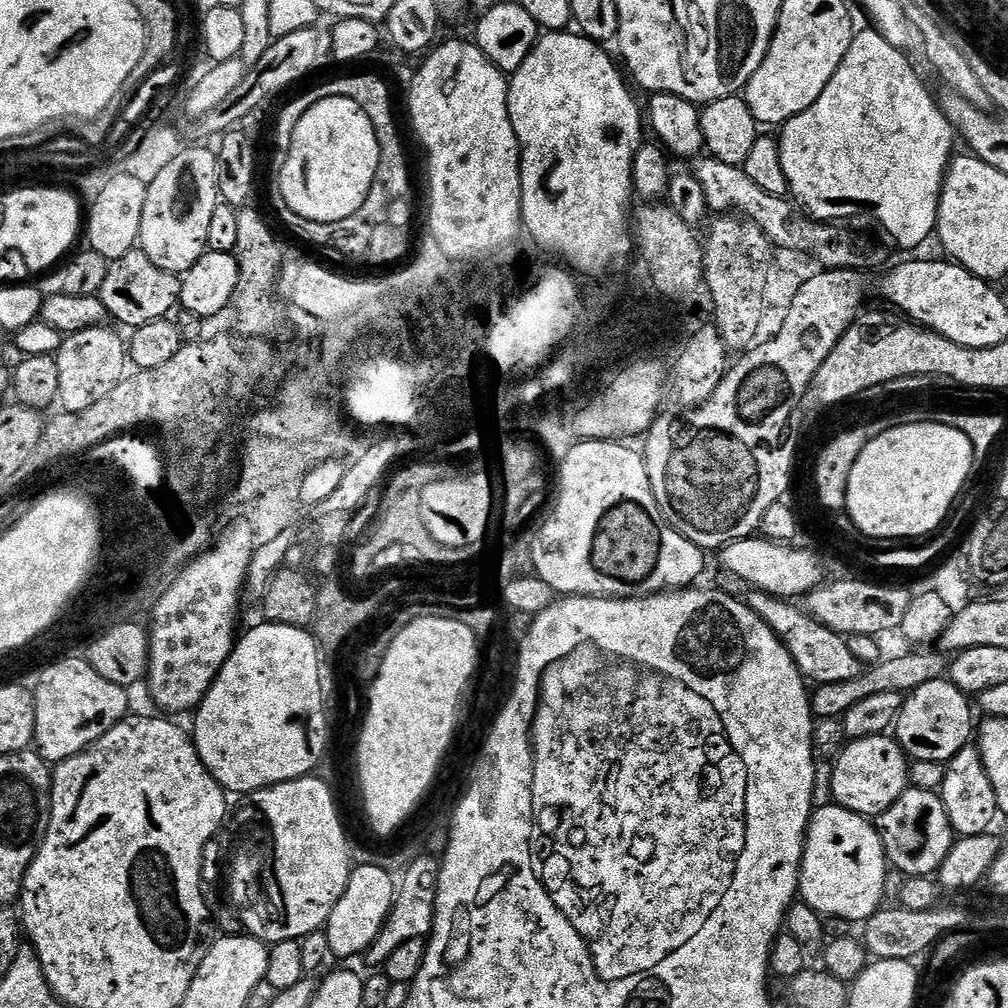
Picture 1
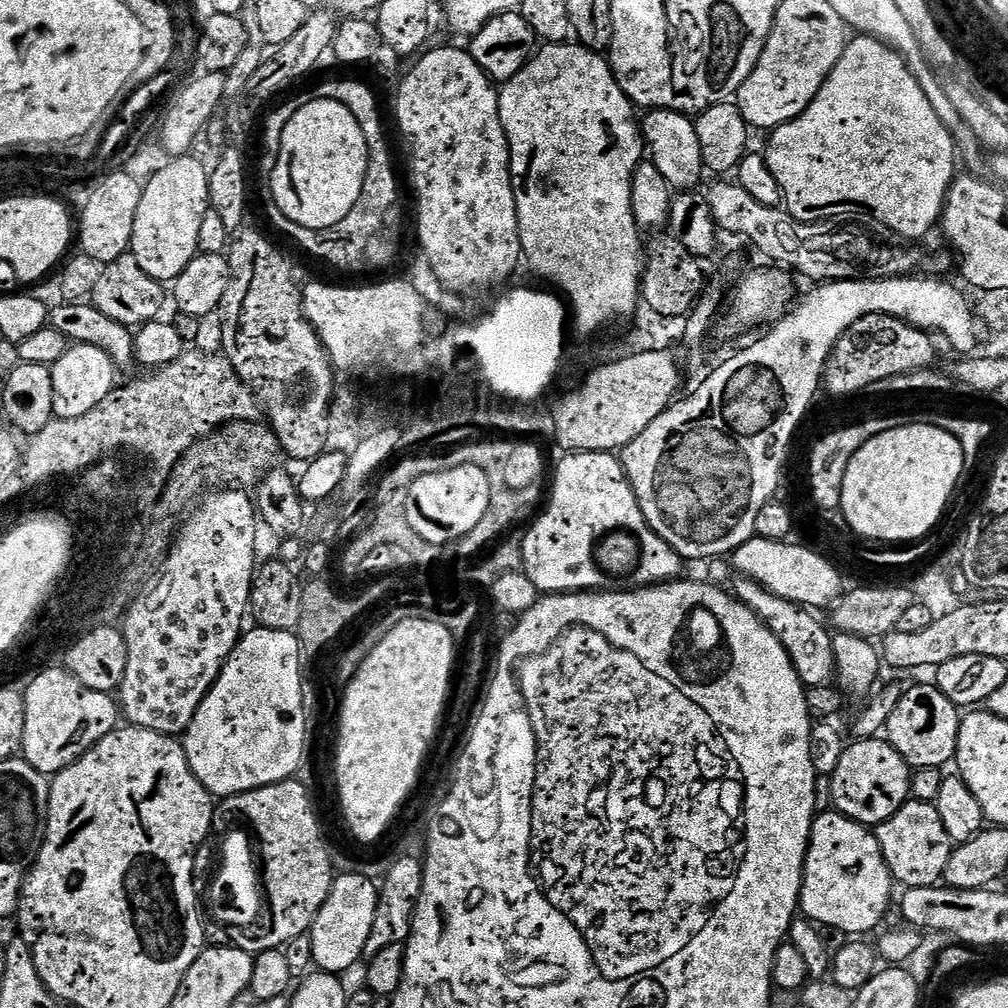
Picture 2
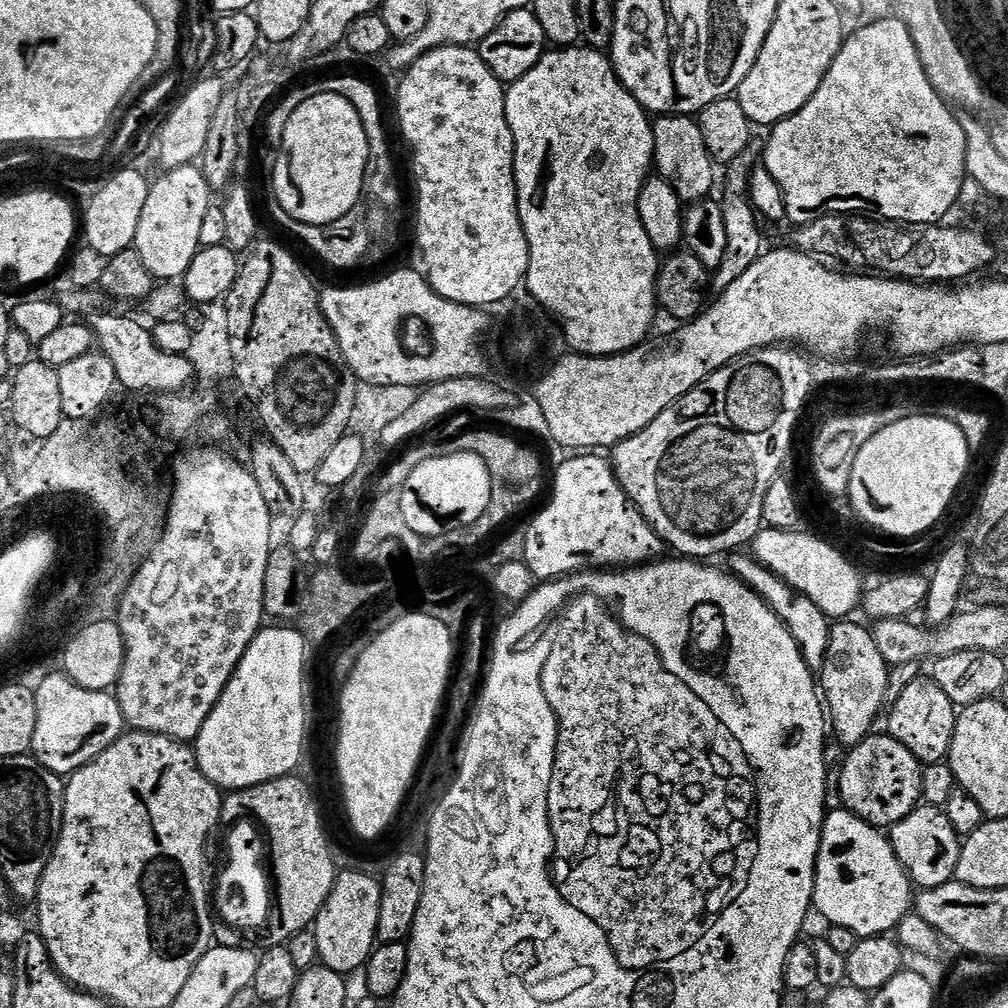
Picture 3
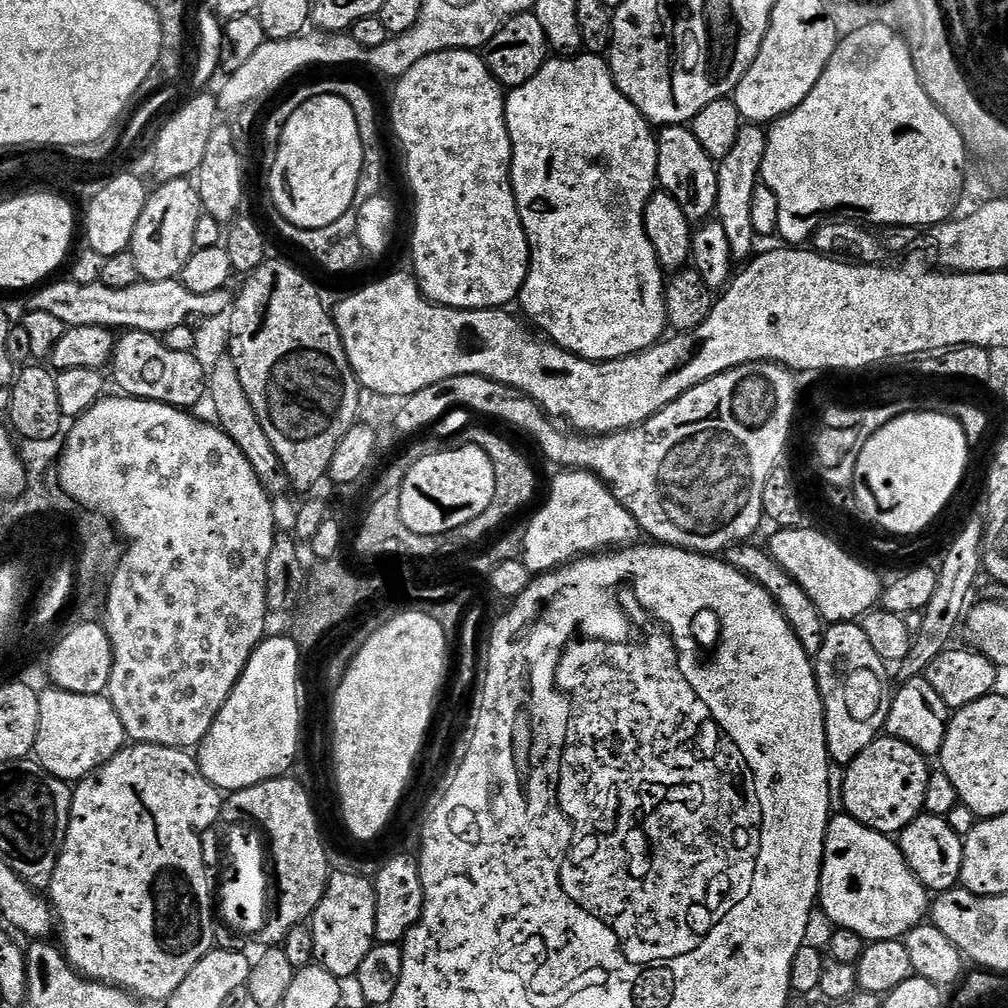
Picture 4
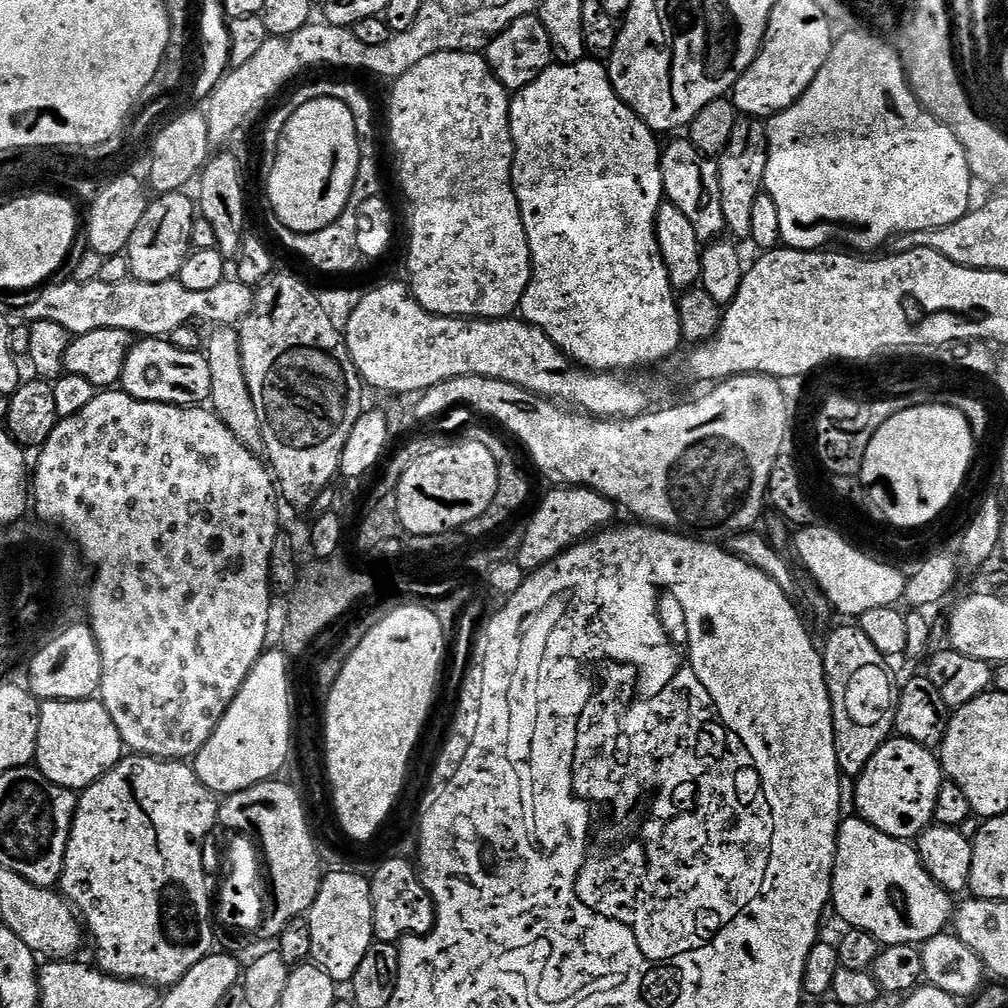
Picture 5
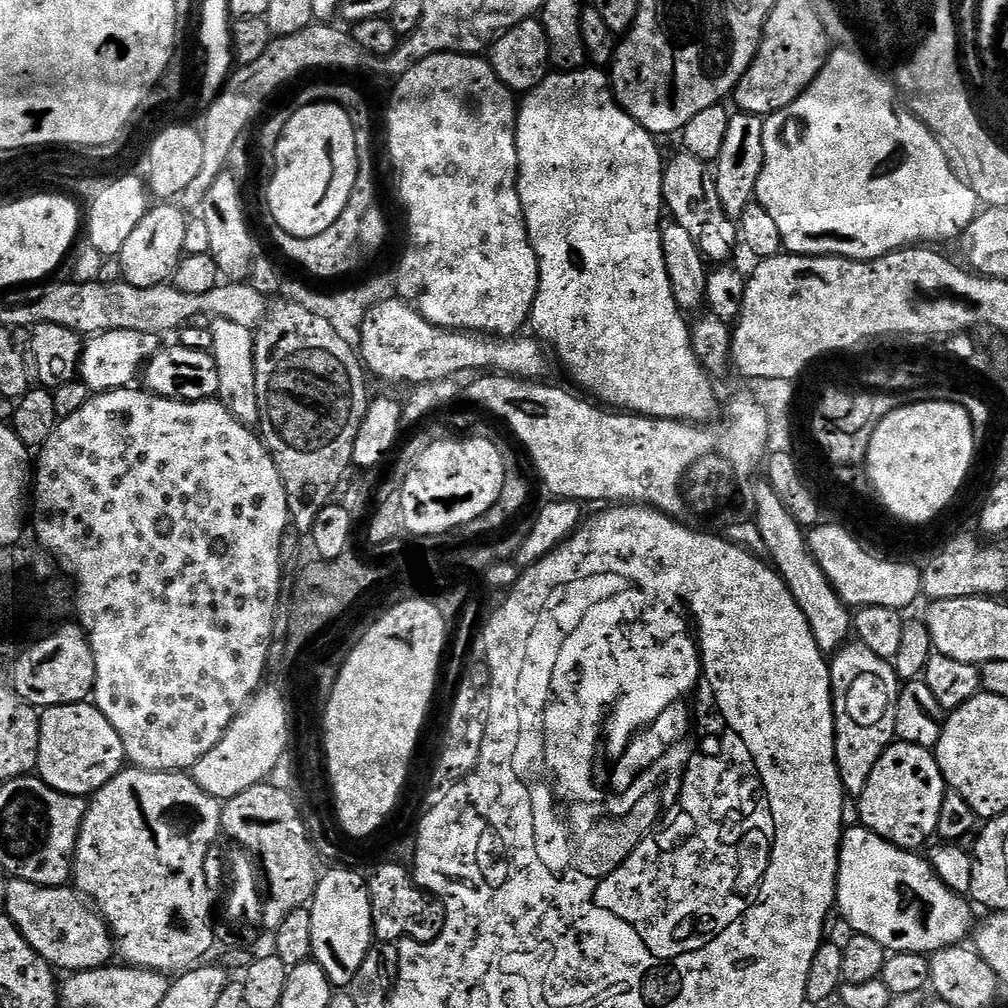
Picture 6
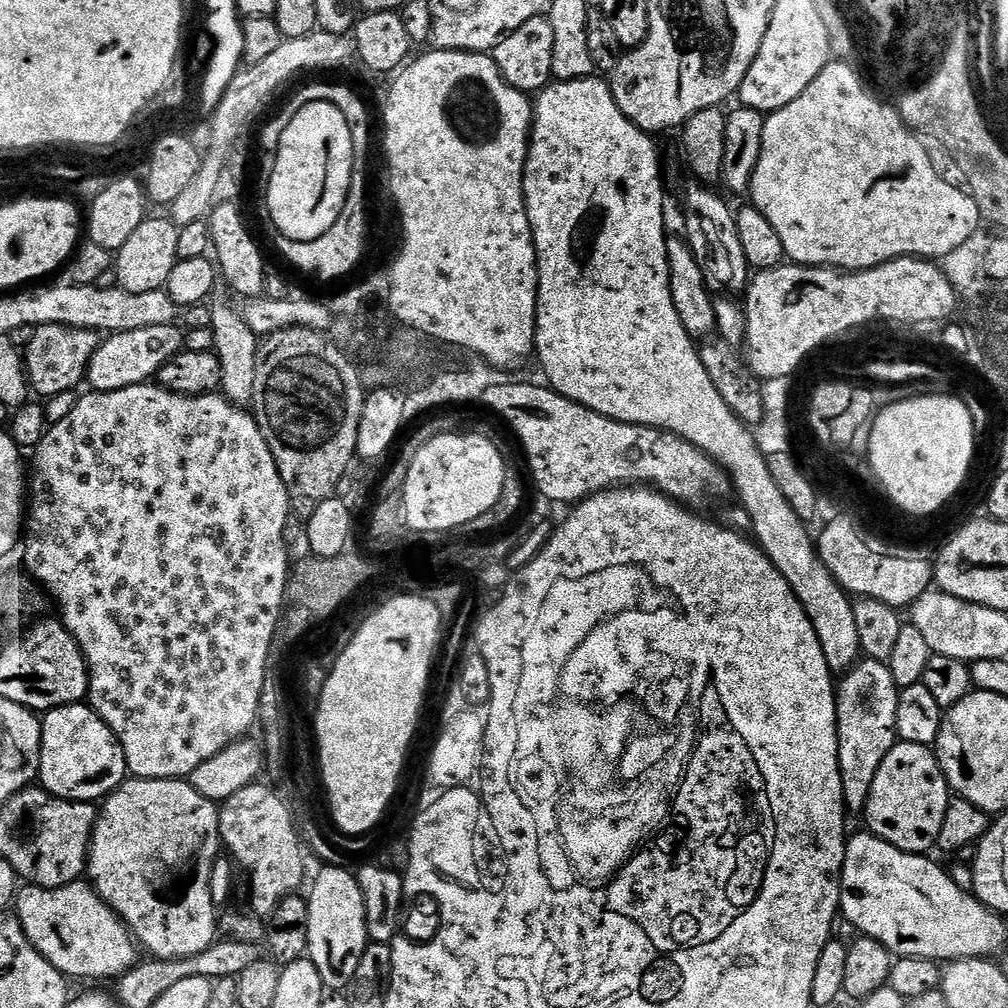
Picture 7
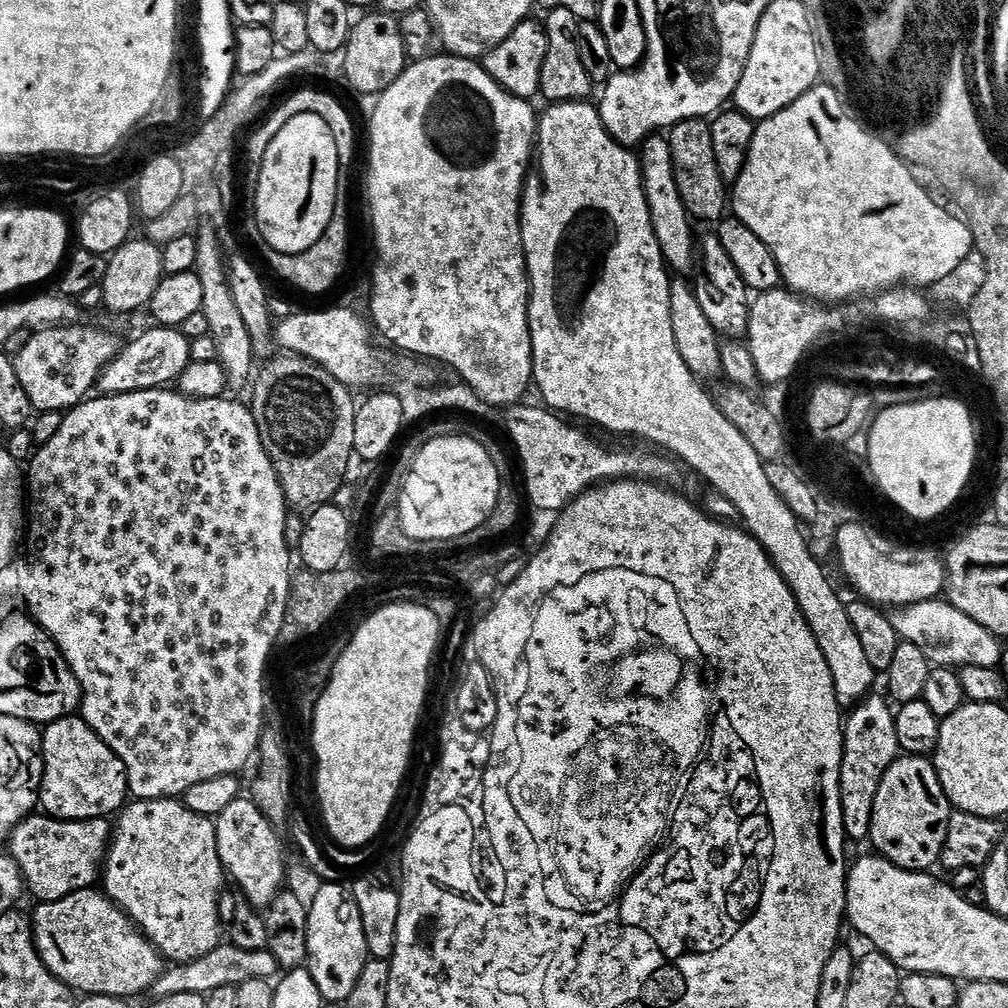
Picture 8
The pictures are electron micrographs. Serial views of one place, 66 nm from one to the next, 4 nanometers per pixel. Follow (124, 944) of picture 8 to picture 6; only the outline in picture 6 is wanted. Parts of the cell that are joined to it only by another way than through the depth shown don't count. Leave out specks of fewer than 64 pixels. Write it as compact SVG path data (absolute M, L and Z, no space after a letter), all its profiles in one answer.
M12 878L6 886L6 902L2 908L18 926L26 942L30 942L32 949L53 969L65 968L63 971L68 974L85 972L105 967L113 959L114 937L107 922L71 887L43 888L34 882Z

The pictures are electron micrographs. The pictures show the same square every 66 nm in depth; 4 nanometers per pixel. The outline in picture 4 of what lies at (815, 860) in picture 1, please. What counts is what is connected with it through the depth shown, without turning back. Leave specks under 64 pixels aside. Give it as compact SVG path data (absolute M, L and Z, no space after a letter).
M847 814L833 815L828 821L828 833L826 834L826 846L824 847L824 861L822 862L822 878L820 879L820 898L818 901L819 911L825 912L836 928L845 928L854 934L858 934L866 942L875 942L877 940L898 940L908 935L908 932L914 930L919 924L925 923L926 917L930 912L930 892L924 884L912 872L910 865L904 855L900 853L900 845L891 835L875 832L873 828L867 828L865 824L860 824L853 816Z

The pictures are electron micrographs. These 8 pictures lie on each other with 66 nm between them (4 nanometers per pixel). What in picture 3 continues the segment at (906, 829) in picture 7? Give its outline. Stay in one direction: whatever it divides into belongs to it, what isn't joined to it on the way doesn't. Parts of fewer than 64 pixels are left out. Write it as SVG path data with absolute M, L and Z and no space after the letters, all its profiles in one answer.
M871 734L849 751L840 768L840 801L843 807L881 830L902 822L921 803L922 778L920 761L893 736Z

